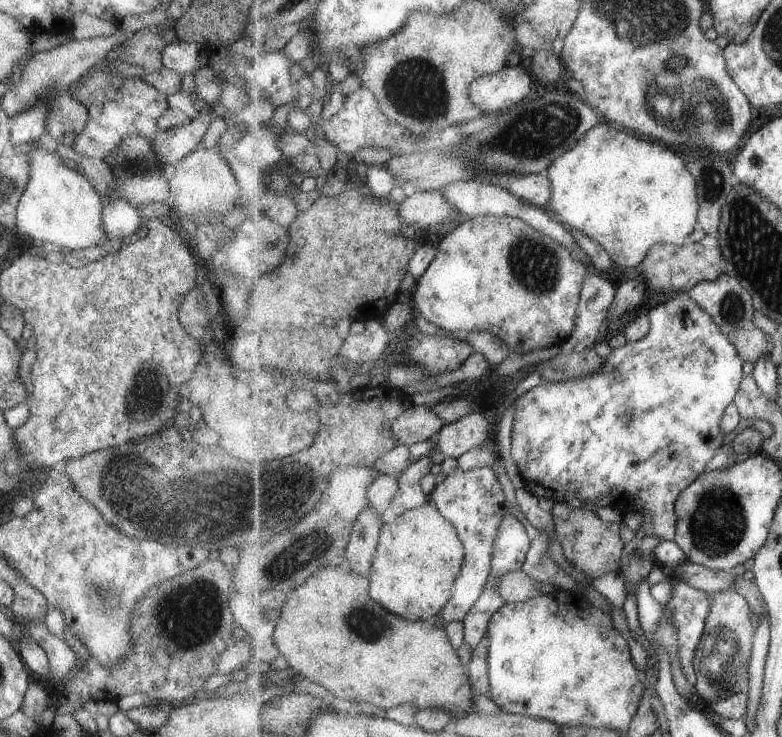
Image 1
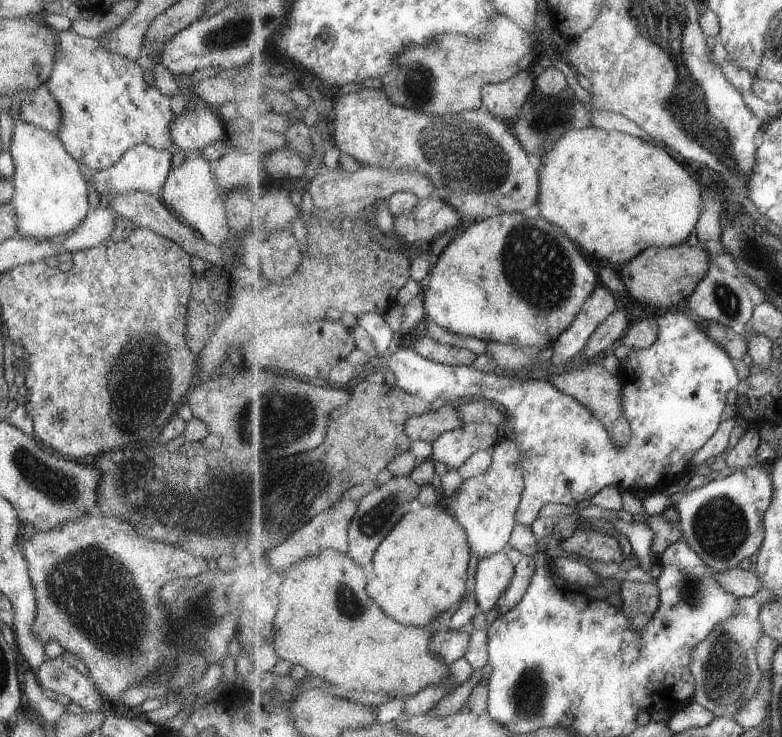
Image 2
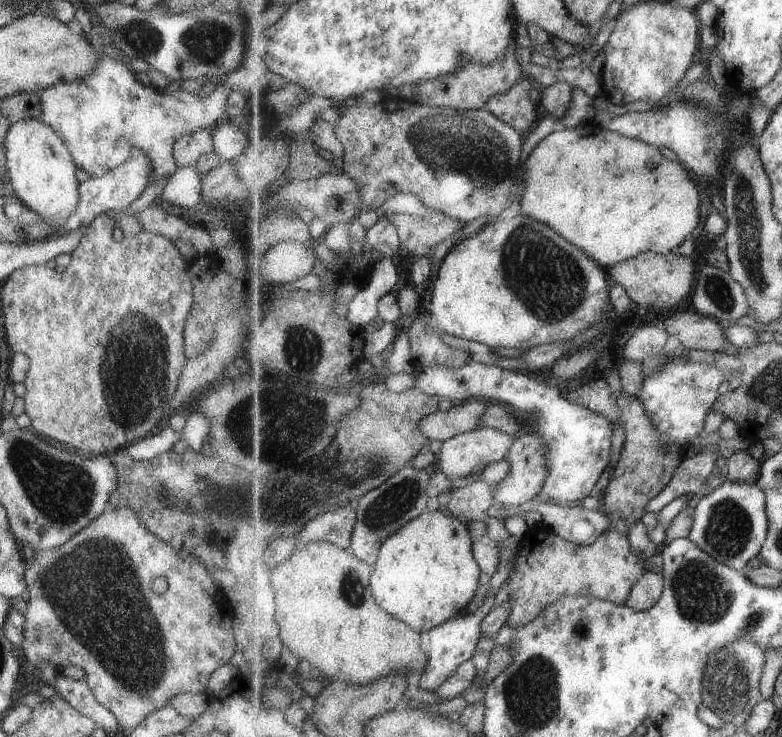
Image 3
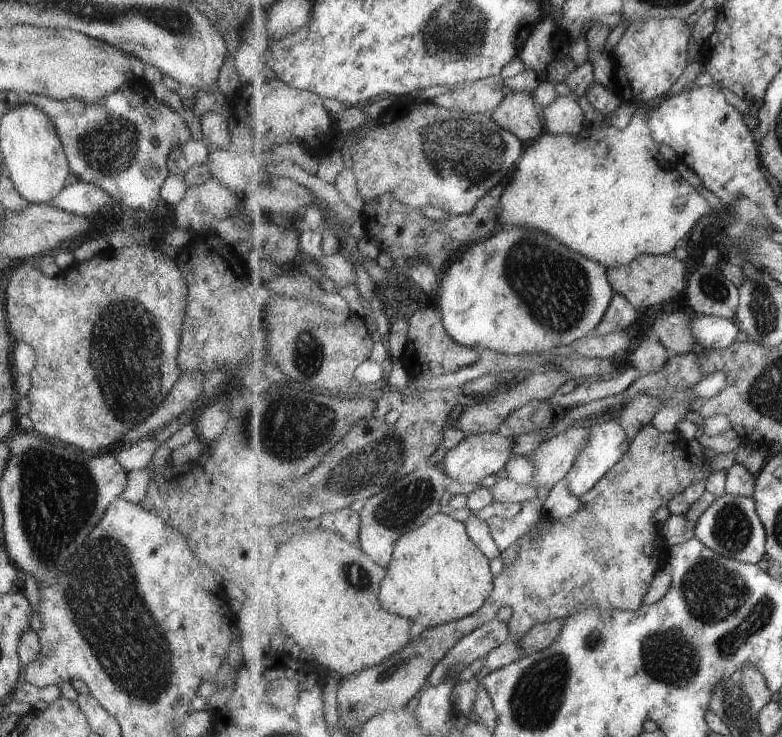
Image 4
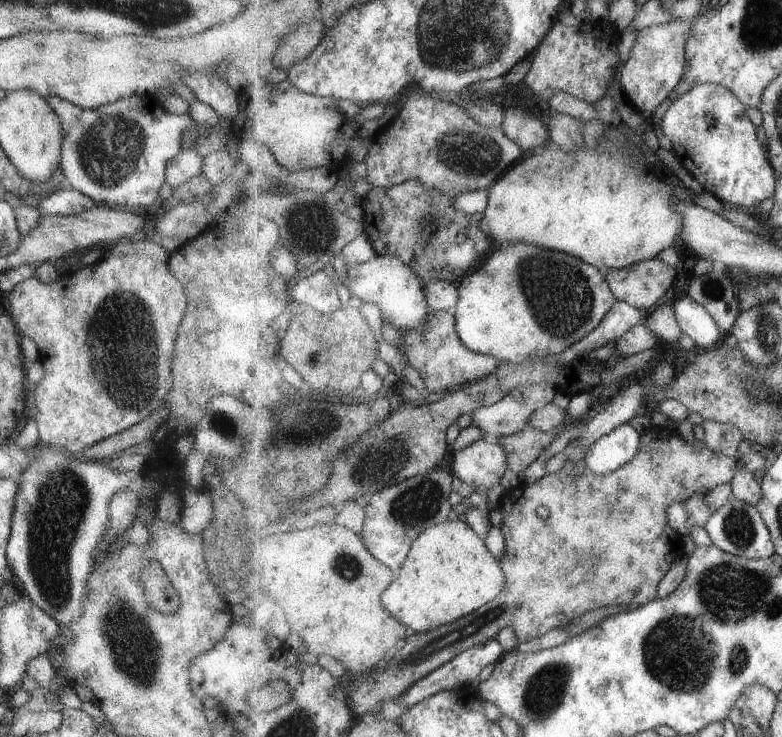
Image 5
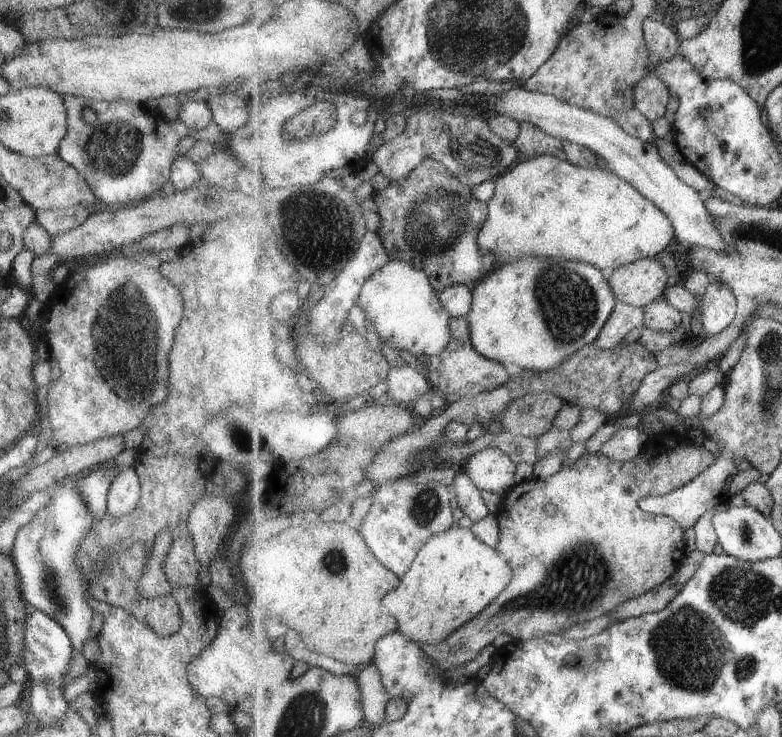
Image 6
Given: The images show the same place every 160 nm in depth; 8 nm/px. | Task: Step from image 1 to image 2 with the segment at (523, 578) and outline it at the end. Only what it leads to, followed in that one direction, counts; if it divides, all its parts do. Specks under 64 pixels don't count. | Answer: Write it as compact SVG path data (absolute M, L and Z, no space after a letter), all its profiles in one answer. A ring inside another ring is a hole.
M507 550L483 557L477 562L473 592L479 610L496 608L497 602L505 594L513 580L516 566L507 556Z

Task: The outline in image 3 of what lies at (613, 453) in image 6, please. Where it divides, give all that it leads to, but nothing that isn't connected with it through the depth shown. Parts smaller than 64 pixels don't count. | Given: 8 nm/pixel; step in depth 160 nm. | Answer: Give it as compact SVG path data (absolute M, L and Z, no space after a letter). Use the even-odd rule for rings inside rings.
M467 363L461 368L436 366L417 377L415 387L428 395L449 398L453 404L472 399L491 399L508 407L514 407L535 416L534 431L543 435L548 446L546 461L550 468L546 485L535 499L544 503L547 498L557 502L581 502L583 498L596 494L604 482L609 458L611 458L611 440L613 423L597 411L572 403L554 386L545 382L535 382L527 372L511 371L485 364Z

